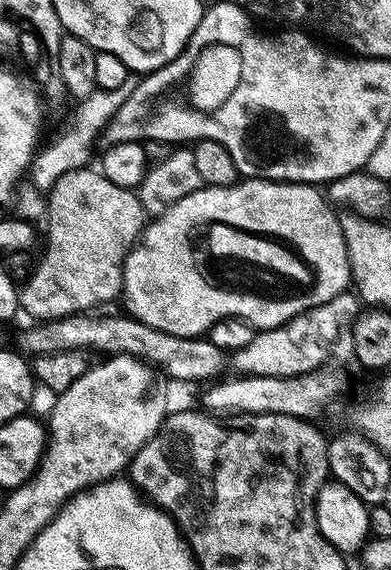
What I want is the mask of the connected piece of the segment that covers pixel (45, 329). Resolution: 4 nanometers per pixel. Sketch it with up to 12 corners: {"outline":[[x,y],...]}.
{"outline":[[75,313],[36,321],[21,354],[97,349],[161,365],[176,381],[226,367],[207,336],[138,318]]}

